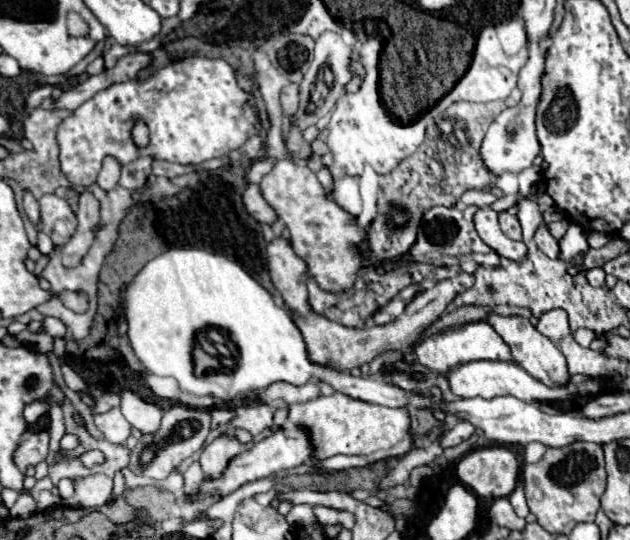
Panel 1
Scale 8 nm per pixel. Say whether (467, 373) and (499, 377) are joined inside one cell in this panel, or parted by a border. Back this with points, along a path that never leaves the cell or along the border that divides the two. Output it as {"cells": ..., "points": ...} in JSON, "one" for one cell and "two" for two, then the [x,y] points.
{"cells":"one","points":[[484,370]]}

